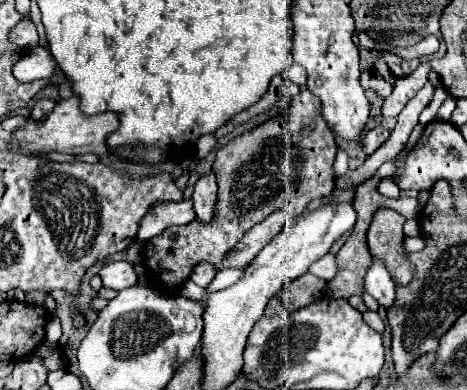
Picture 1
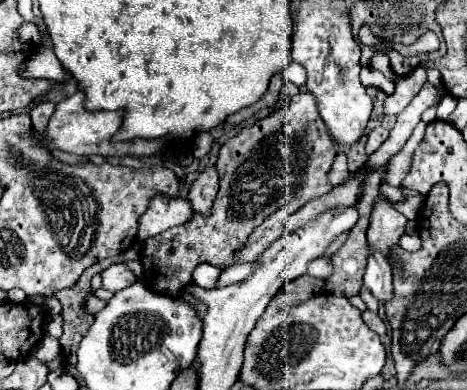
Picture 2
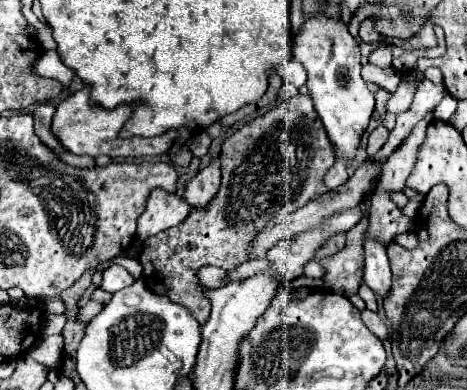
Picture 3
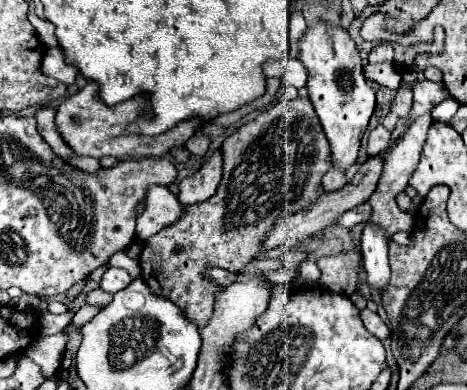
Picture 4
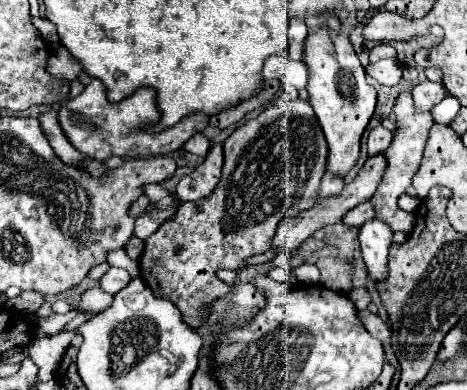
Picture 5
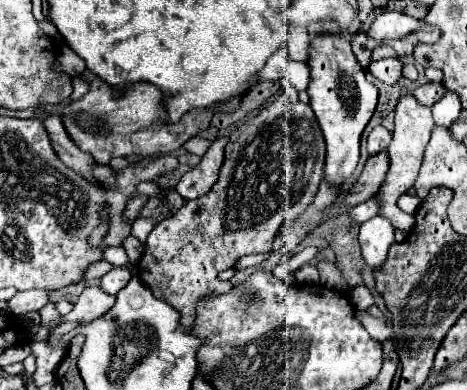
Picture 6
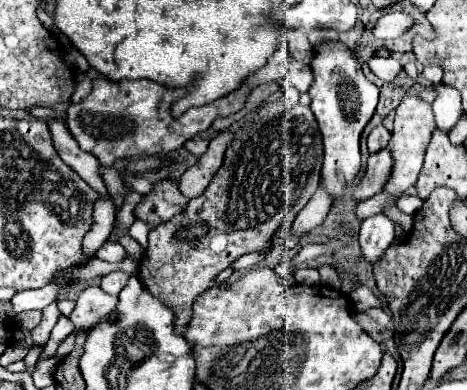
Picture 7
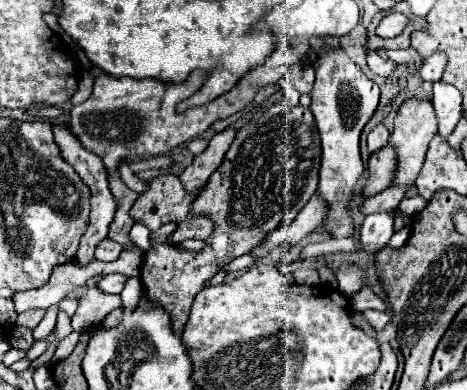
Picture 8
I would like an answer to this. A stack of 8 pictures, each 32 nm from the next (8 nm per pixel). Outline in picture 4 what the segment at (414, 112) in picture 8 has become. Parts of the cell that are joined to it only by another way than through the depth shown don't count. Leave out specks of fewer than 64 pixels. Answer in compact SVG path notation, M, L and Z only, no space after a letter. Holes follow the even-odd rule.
M400 88L390 102L390 110L397 116L406 116L412 108L412 88ZM430 114L420 116L414 124L410 124L410 128L408 128L406 134L396 142L396 146L390 150L390 154L384 156L382 176L374 194L370 196L368 202L370 202L370 206L372 206L370 224L380 224L380 226L384 226L386 232L388 232L388 238L392 238L396 232L410 232L412 226L414 226L414 218L398 208L396 196L404 192L409 186L408 182L410 176L412 176L418 165L418 160L420 160L420 152L422 152L422 146L424 146L424 140L426 140L426 132L428 132L430 124L432 124Z

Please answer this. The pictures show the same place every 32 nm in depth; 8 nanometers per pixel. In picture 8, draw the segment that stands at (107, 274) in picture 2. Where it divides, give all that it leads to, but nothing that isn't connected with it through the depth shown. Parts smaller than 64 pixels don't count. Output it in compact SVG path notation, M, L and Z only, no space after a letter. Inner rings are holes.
M108 274L108 276L104 276L104 278L100 280L98 288L100 288L102 292L106 292L106 294L120 294L126 280L128 280L128 278L126 278L124 274Z

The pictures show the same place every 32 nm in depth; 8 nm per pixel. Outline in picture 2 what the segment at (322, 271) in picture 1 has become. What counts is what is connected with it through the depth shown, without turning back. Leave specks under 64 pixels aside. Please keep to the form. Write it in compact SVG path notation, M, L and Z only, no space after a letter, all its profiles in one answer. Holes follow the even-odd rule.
M322 256L322 258L314 260L308 266L308 274L316 276L316 278L328 278L332 274L332 260L328 256Z

